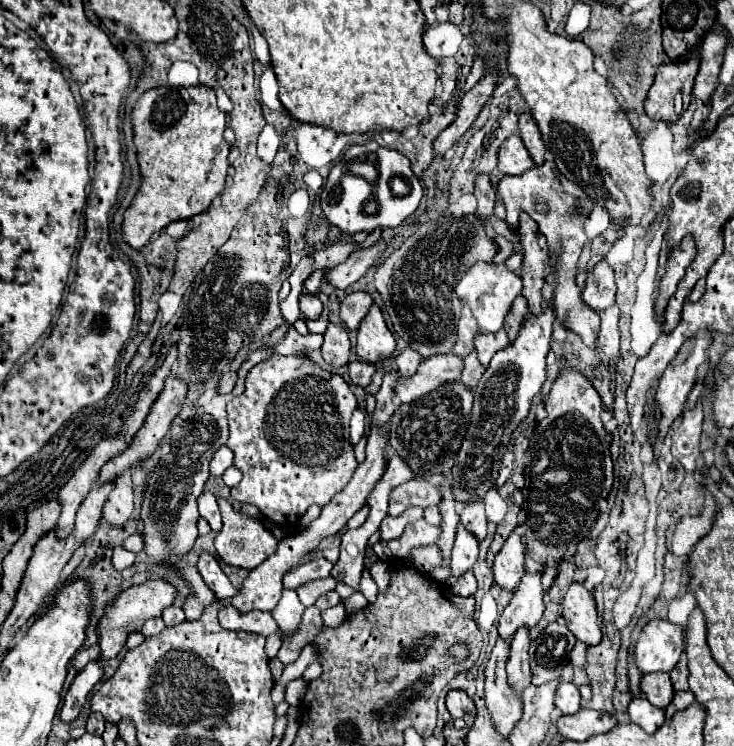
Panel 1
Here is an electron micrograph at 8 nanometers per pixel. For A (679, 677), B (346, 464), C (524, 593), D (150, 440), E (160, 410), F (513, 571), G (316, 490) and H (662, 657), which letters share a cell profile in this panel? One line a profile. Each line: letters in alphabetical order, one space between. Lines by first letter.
A
B G
C
D E
F
H

